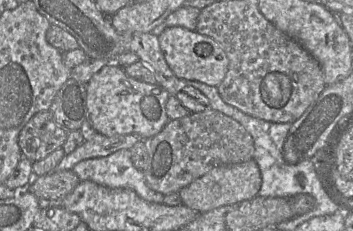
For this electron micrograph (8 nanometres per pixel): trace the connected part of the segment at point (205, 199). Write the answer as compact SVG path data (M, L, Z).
M251 159L238 164L215 167L191 182L188 186L182 188L178 193L183 205L199 213L205 213L222 206L256 197L261 184L262 176L259 166L254 159Z

